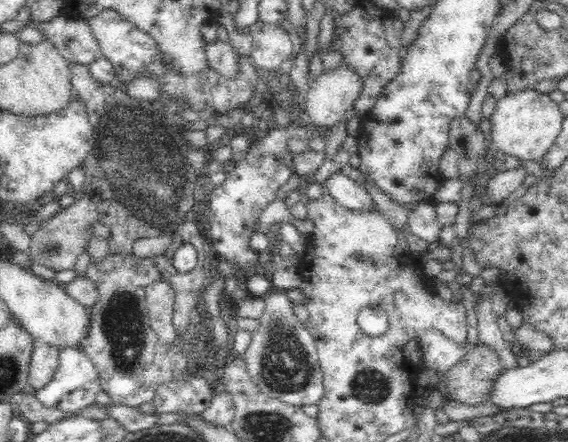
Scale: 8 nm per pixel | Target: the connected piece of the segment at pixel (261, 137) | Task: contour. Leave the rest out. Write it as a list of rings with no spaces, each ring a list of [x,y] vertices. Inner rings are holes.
[[[290,123],[285,127],[276,126],[263,134],[253,132],[251,149],[243,162],[235,163],[231,172],[226,173],[225,180],[214,186],[208,198],[206,219],[210,222],[211,241],[216,258],[226,259],[231,265],[246,271],[257,264],[258,254],[250,248],[255,217],[261,214],[269,203],[277,200],[277,192],[293,176],[293,170],[279,161],[279,156],[287,151],[287,142],[291,138],[308,140],[315,133],[298,123]]]

